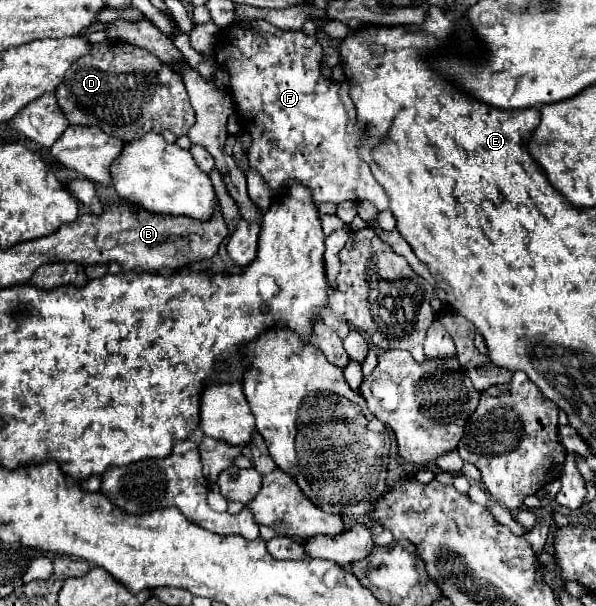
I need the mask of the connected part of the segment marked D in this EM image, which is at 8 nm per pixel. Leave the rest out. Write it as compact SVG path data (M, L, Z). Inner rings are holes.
M109 40L105 48L91 44L91 52L77 58L65 72L55 96L69 124L97 126L123 142L131 142L149 130L161 132L163 128L175 136L185 136L195 118L181 74L165 66L149 50L119 40Z

